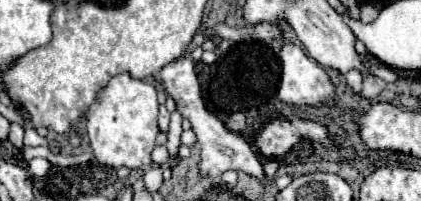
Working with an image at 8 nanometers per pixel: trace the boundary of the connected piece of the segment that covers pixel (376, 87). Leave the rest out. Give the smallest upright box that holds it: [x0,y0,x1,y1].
[363,77,387,101]

